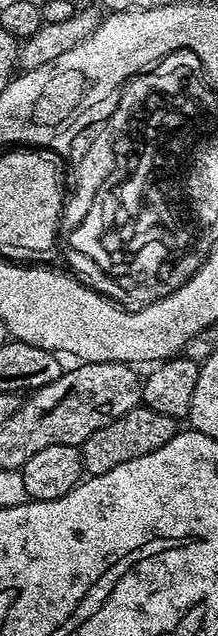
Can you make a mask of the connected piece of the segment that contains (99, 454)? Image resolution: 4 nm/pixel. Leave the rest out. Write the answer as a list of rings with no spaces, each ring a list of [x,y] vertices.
[[[139,405],[131,408],[131,412],[123,412],[119,420],[111,420],[99,432],[91,432],[85,443],[79,447],[81,464],[86,475],[111,472],[111,468],[119,468],[119,464],[127,464],[127,460],[139,460],[139,456],[153,454],[155,448],[163,448],[167,440],[179,433],[178,419],[163,416],[163,412],[155,412],[151,408]]]

